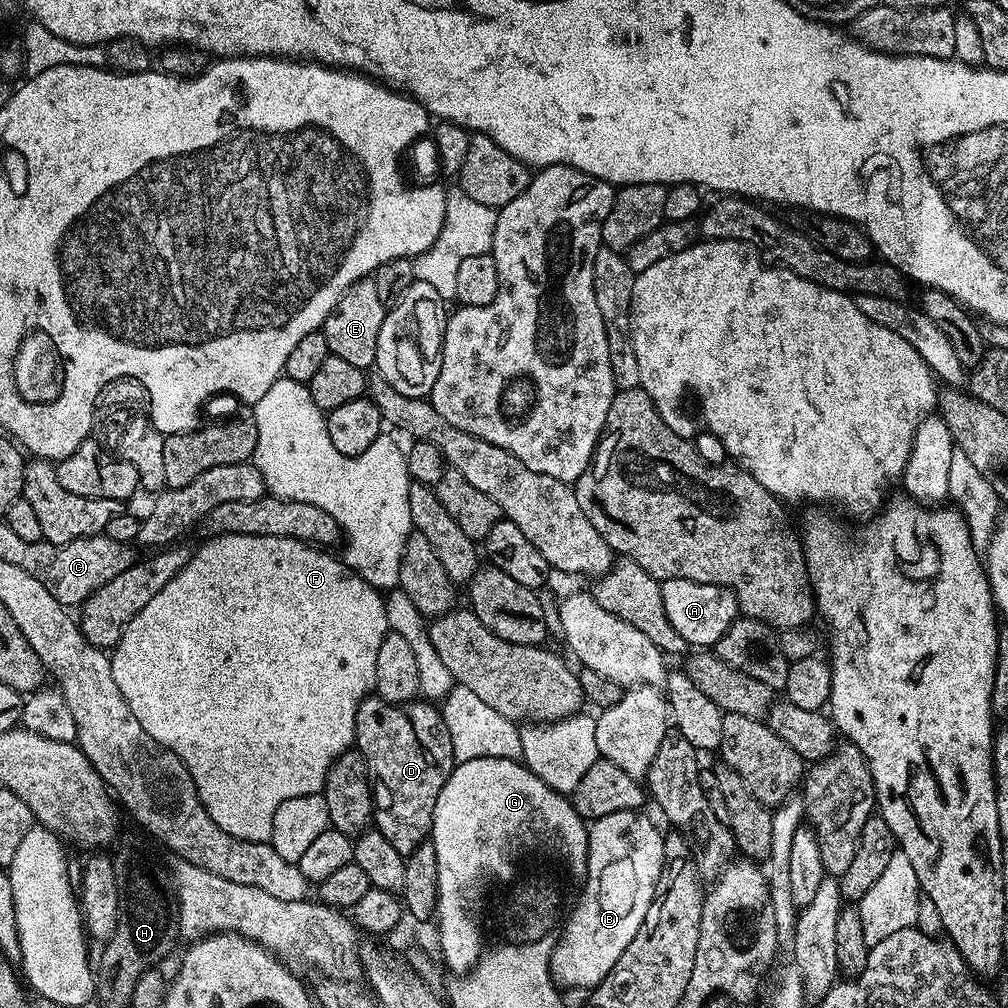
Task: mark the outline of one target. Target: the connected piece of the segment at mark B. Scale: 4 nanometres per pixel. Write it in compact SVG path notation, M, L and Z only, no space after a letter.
M643 811L619 812L618 814L606 814L606 818L598 818L591 821L588 830L588 862L586 865L586 873L588 877L584 880L584 889L580 892L580 897L576 900L576 905L572 908L572 913L563 921L562 927L559 929L560 941L557 939L552 945L552 956L548 960L548 972L553 976L559 987L564 988L584 988L583 990L591 990L602 982L602 978L606 978L606 974L610 974L610 970L614 966L614 962L618 962L618 958L622 958L622 950L626 950L626 946L630 946L630 942L634 942L634 934L638 934L638 930L642 926L642 922L646 918L646 910L650 910L650 902L656 897L656 884L660 881L660 875L664 872L666 863L664 858L664 836L662 832L656 829L656 824L648 816L643 816Z

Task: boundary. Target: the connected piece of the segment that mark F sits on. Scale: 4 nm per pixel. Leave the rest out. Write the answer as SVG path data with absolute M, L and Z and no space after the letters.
M276 380L274 386L270 386L270 390L266 390L266 394L262 394L260 401L254 405L254 412L258 442L251 463L255 464L262 474L265 489L271 495L281 496L284 500L310 502L334 517L345 533L351 532L352 544L356 548L350 549L348 556L352 559L357 573L351 572L342 561L335 560L328 553L331 551L310 544L307 540L298 540L295 536L259 536L227 532L224 536L205 539L205 544L189 555L188 561L174 574L174 578L170 578L170 582L166 582L166 586L162 586L162 590L158 590L158 594L154 594L154 598L150 598L150 602L146 602L146 606L138 610L138 614L134 614L122 638L116 647L111 649L110 659L114 682L118 682L118 690L122 690L122 696L126 698L134 718L140 723L142 730L150 734L150 738L154 738L163 748L169 748L174 754L178 754L178 758L182 758L194 778L200 801L202 806L206 806L210 818L214 818L214 822L218 822L218 826L222 826L222 830L226 830L226 834L234 838L250 842L268 842L271 841L274 830L274 810L278 810L278 806L282 806L282 802L290 798L323 793L324 783L328 781L328 772L331 771L332 765L353 747L360 706L373 695L376 687L374 669L378 663L378 650L390 631L385 597L376 593L376 588L391 590L399 585L402 554L414 529L408 497L408 458L405 449L400 449L388 434L380 435L366 451L356 456L347 456L340 452L328 433L325 409L317 406L307 383L302 380Z

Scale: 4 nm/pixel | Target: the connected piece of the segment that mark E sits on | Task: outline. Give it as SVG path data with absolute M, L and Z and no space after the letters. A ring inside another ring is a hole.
M363 278L351 284L331 314L324 319L322 331L329 353L359 368L371 369L382 352L382 322L385 311L386 305L378 298L375 279Z

